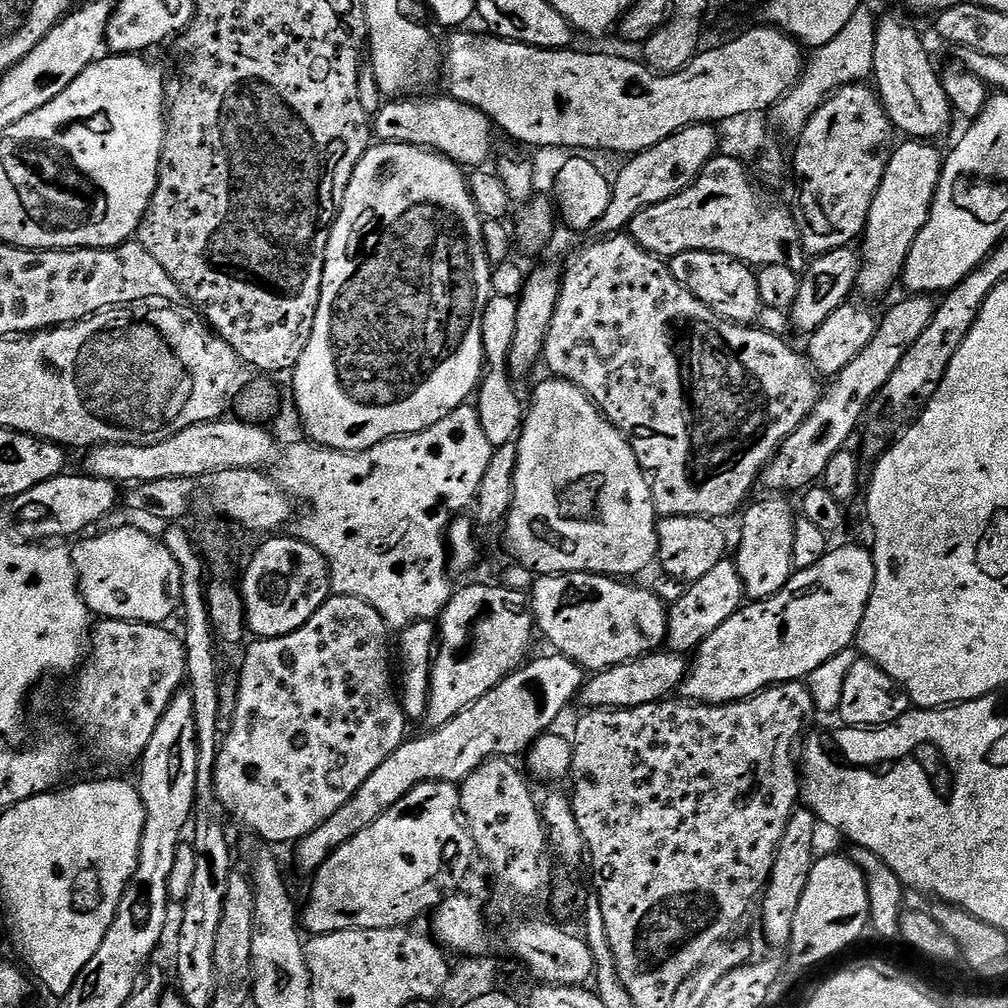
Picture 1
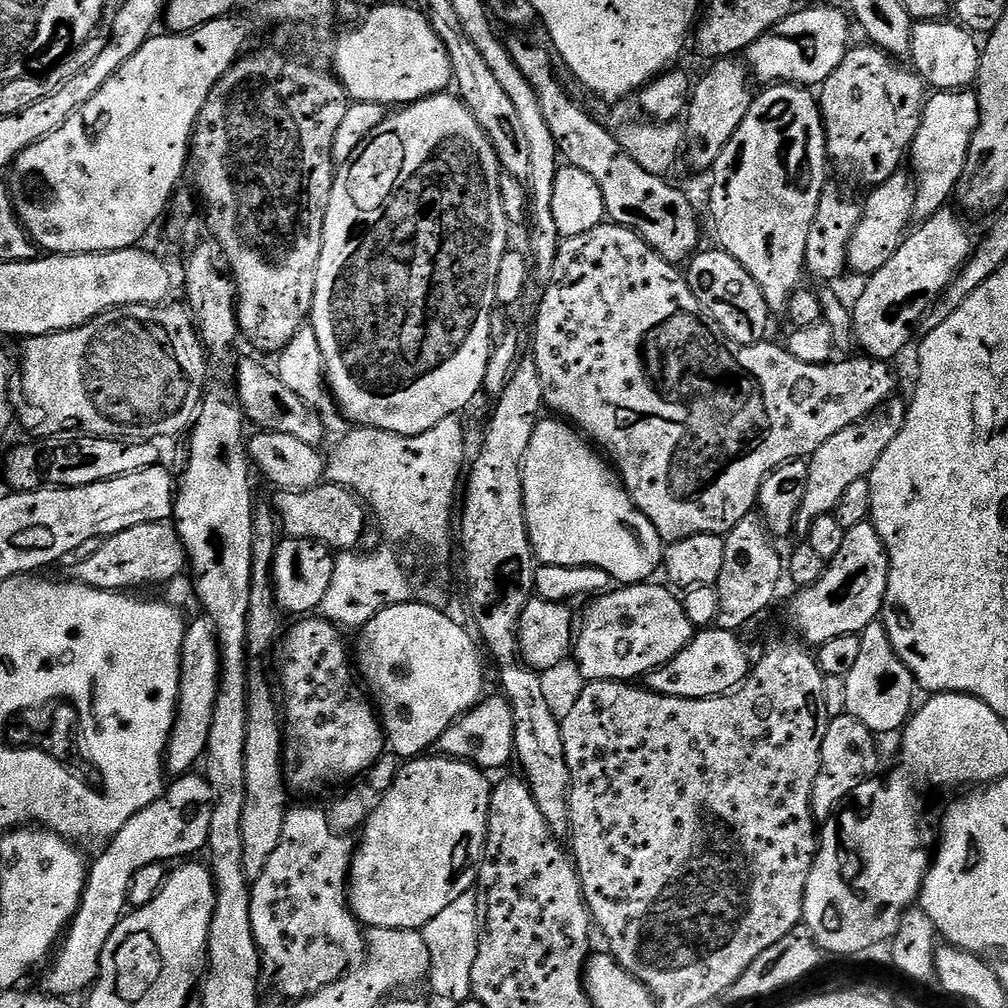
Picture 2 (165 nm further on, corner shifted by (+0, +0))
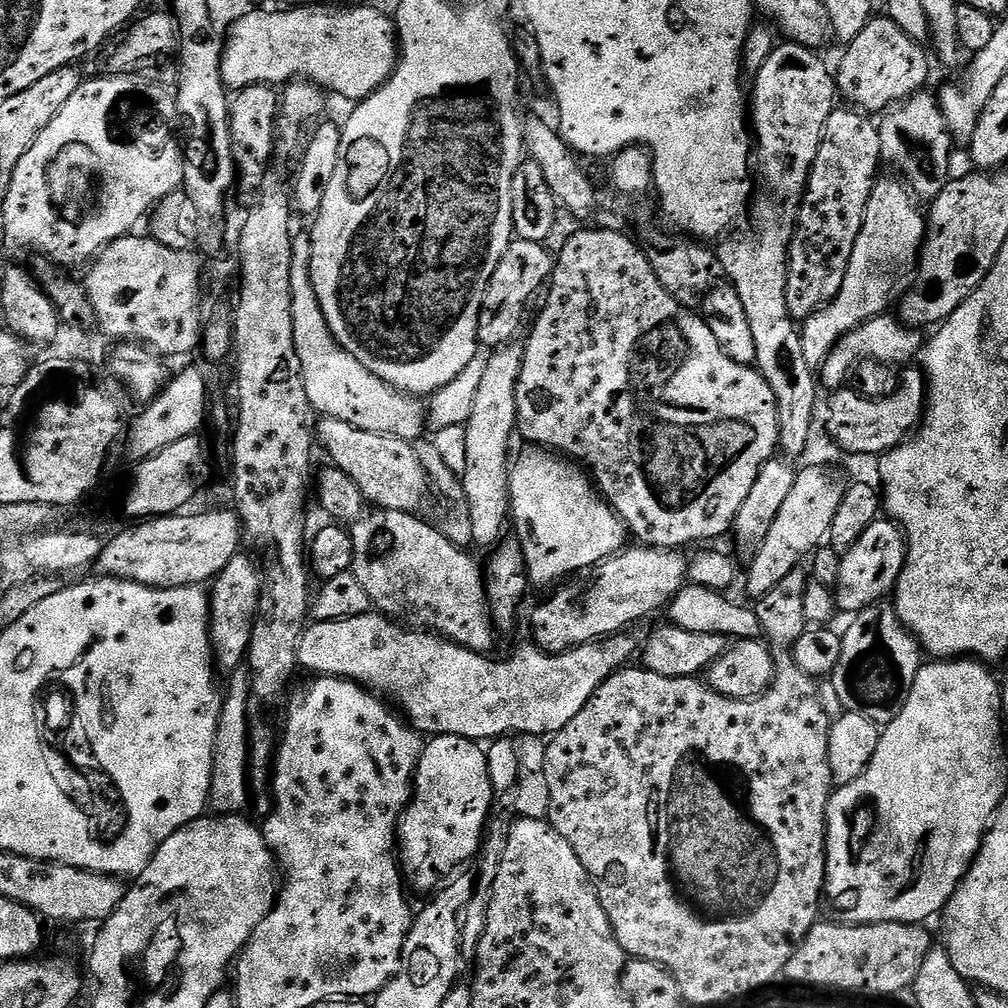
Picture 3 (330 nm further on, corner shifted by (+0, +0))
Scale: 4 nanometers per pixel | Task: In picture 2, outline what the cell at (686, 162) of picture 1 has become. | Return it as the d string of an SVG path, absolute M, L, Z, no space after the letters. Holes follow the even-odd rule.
M724 57L709 68L710 72L691 89L684 115L685 161L688 160L692 167L704 171L711 169L726 142L741 125L754 99L753 92L749 90L750 82L752 83L750 73L743 61Z

